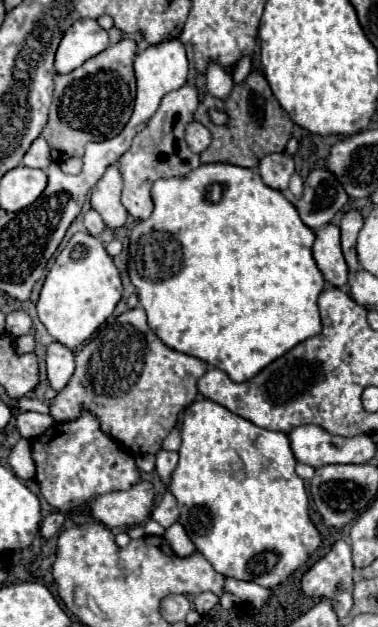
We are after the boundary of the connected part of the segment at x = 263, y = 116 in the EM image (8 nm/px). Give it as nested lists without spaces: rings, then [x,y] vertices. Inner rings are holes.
[[[252,69],[242,83],[234,83],[234,89],[226,99],[218,99],[210,93],[204,93],[204,97],[200,99],[200,107],[194,113],[194,119],[200,121],[212,133],[210,147],[200,153],[202,163],[232,163],[232,165],[250,167],[250,169],[258,167],[258,159],[262,159],[264,155],[284,151],[294,129],[292,119],[276,101],[268,81],[256,69]],[[208,107],[224,109],[230,117],[230,123],[226,127],[212,125],[206,115]]]

